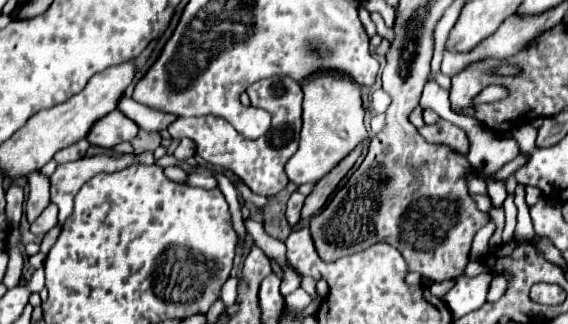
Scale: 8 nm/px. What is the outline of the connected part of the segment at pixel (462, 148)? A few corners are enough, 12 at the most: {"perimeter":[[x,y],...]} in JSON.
{"perimeter":[[448,120],[418,130],[428,142],[468,154],[468,134]]}

